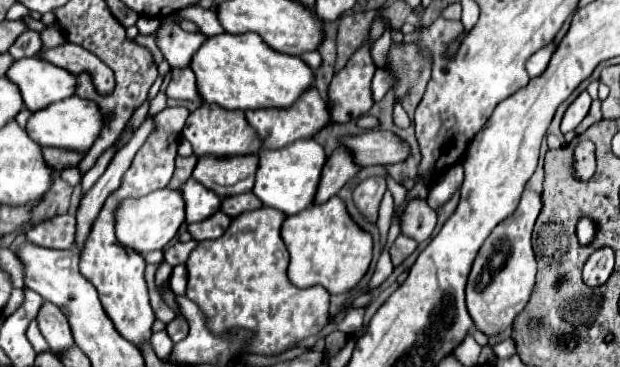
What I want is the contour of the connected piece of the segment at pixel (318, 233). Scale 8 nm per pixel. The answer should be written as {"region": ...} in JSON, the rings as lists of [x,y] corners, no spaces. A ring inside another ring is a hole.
{"region":[[[339,196],[329,198],[321,206],[305,208],[297,216],[287,216],[281,226],[281,238],[291,256],[287,276],[297,288],[321,284],[329,294],[349,292],[363,278],[373,256],[371,236],[349,218]]]}

